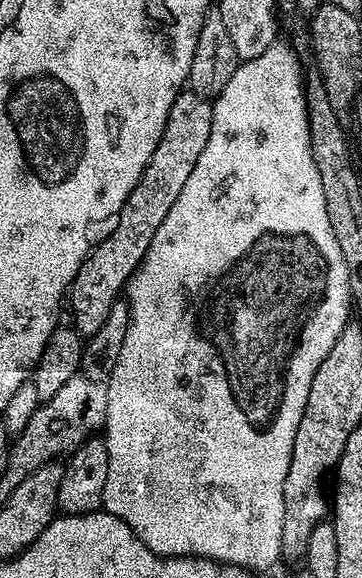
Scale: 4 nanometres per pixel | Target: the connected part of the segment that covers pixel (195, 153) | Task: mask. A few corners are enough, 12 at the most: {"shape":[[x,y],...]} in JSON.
{"shape":[[176,96],[118,227],[69,288],[79,334],[103,327],[208,144],[213,105]]}

